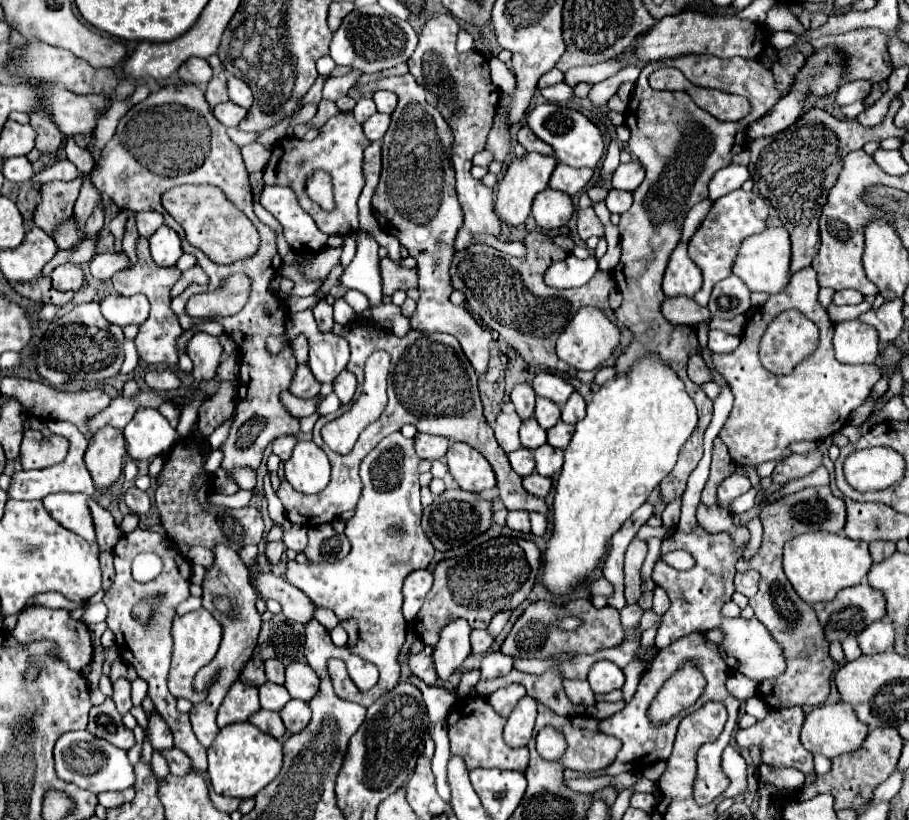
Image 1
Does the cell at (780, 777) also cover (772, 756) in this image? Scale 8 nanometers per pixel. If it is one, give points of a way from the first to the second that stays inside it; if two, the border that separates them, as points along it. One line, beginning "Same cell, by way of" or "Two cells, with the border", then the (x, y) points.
Two cells, with the border (761, 763), (769, 764), (771, 767), (781, 767), (784, 765)

